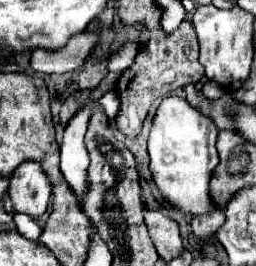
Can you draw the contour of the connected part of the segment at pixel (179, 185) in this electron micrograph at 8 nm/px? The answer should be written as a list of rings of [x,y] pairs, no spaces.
[[[168,96],[158,106],[148,138],[150,174],[162,196],[184,214],[196,216],[218,210],[210,196],[210,180],[214,176],[214,168],[218,166],[216,136],[218,128],[214,120],[192,108],[184,98]]]

